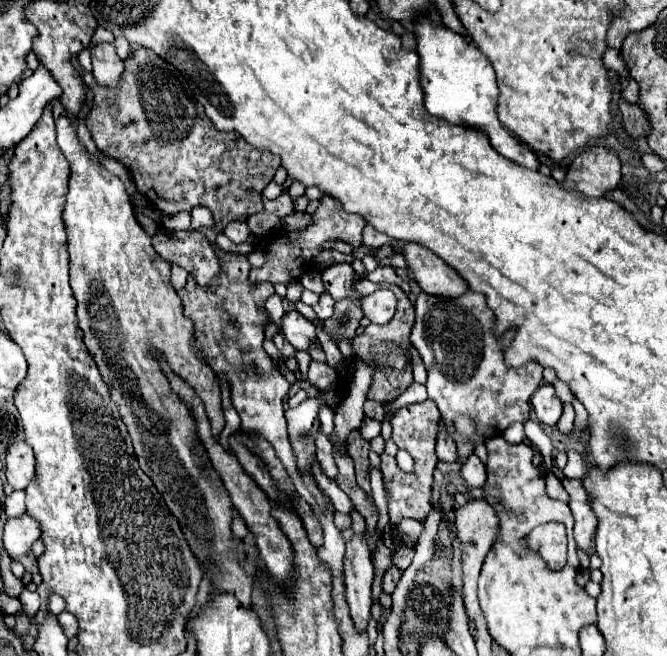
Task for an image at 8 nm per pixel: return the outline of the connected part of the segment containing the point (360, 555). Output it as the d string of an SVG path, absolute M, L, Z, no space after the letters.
M357 510L351 512L351 528L355 534L345 544L345 558L343 558L345 592L347 592L345 596L357 632L365 632L369 624L369 608L373 604L371 598L373 564L371 564L371 550L365 540L365 520Z

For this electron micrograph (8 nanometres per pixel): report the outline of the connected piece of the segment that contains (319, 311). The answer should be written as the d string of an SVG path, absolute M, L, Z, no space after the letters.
M323 292L323 294L319 296L319 302L313 304L311 308L313 308L313 312L315 312L317 316L325 316L325 318L329 318L329 316L333 314L333 304L335 304L335 300L331 298L331 294Z

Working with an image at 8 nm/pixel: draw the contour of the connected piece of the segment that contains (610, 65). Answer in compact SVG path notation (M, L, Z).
M610 48L605 51L602 56L602 61L607 69L615 71L620 76L630 76L620 51Z

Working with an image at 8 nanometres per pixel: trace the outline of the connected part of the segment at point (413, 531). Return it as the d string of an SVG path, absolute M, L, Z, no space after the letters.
M401 520L399 524L397 524L397 530L399 530L399 536L401 536L401 540L405 542L405 544L415 544L417 542L417 538L419 538L419 534L423 532L423 522L419 522L419 520Z

